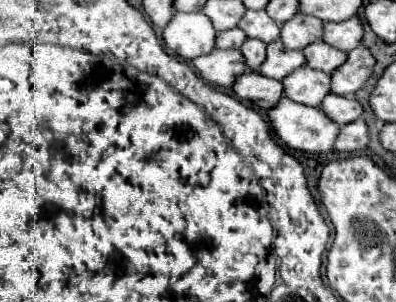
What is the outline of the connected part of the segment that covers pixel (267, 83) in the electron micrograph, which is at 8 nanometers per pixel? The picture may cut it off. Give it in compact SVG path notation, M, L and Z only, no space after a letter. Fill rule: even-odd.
M257 71L251 73L243 73L235 79L235 83L231 85L231 91L245 99L251 101L253 105L257 105L259 109L271 109L283 95L281 89L281 81L277 79L269 79Z

